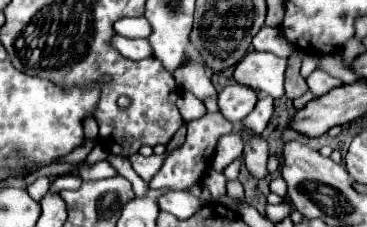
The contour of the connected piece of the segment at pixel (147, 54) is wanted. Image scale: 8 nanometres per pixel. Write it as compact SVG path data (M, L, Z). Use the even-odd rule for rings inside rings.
M122 36L112 38L112 48L116 48L120 54L124 54L130 60L142 60L142 58L152 58L152 46L148 40L128 40Z

